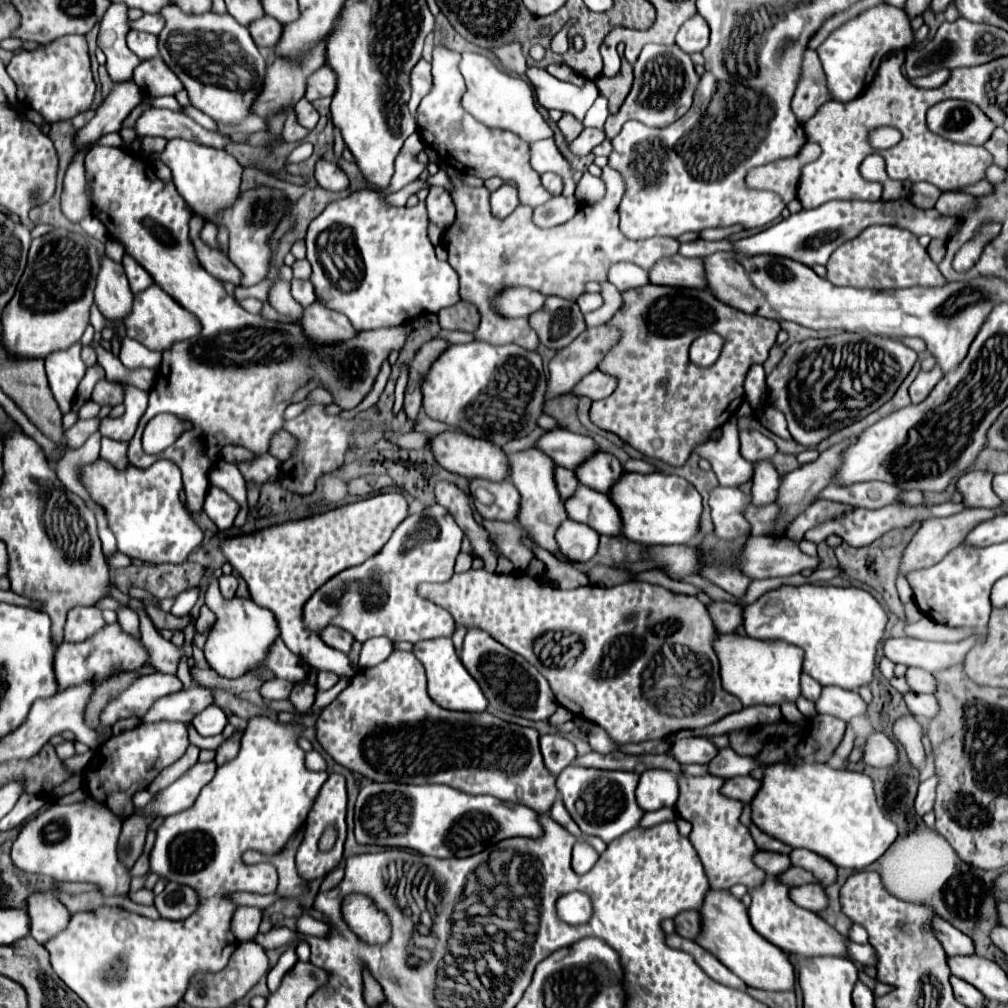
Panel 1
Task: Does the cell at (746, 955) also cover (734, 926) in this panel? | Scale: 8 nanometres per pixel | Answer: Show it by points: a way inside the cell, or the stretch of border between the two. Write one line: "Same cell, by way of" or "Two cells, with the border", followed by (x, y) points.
Same cell, by way of (747, 943)

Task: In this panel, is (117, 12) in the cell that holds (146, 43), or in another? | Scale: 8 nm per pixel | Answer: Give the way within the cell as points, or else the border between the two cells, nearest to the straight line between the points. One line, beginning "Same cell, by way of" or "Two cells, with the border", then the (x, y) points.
Two cells, with the border (132, 29), (131, 31), (128, 31), (126, 37), (127, 46), (131, 49), (131, 52), (133, 52), (133, 54), (136, 54), (142, 61)

